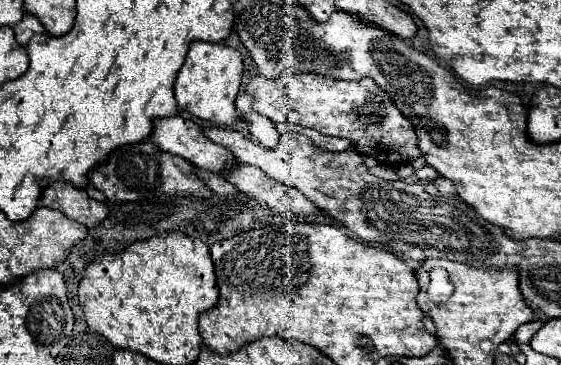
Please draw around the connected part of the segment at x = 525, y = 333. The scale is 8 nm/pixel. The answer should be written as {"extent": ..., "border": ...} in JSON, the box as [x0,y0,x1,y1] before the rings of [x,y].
{"extent":[514,319,542,345],"border":[[[534,319],[534,321],[526,323],[526,325],[522,325],[522,327],[514,333],[516,343],[520,343],[520,345],[530,345],[532,335],[536,335],[536,331],[538,331],[540,327],[542,327],[542,321],[538,321],[538,319]]]}

